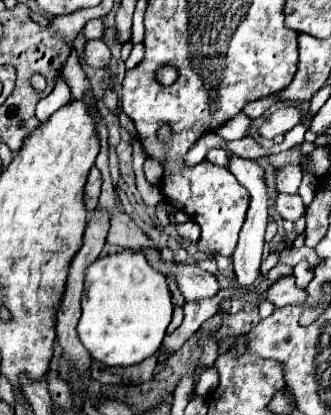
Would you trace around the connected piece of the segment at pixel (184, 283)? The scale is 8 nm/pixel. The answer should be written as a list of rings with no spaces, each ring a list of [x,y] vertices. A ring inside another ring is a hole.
[[[140,247],[138,251],[148,259],[148,263],[154,269],[158,269],[166,277],[174,277],[178,281],[178,289],[186,301],[198,301],[198,299],[206,299],[206,297],[212,297],[218,293],[216,277],[212,273],[200,269],[198,265],[162,261],[160,251],[150,249],[150,247]]]

